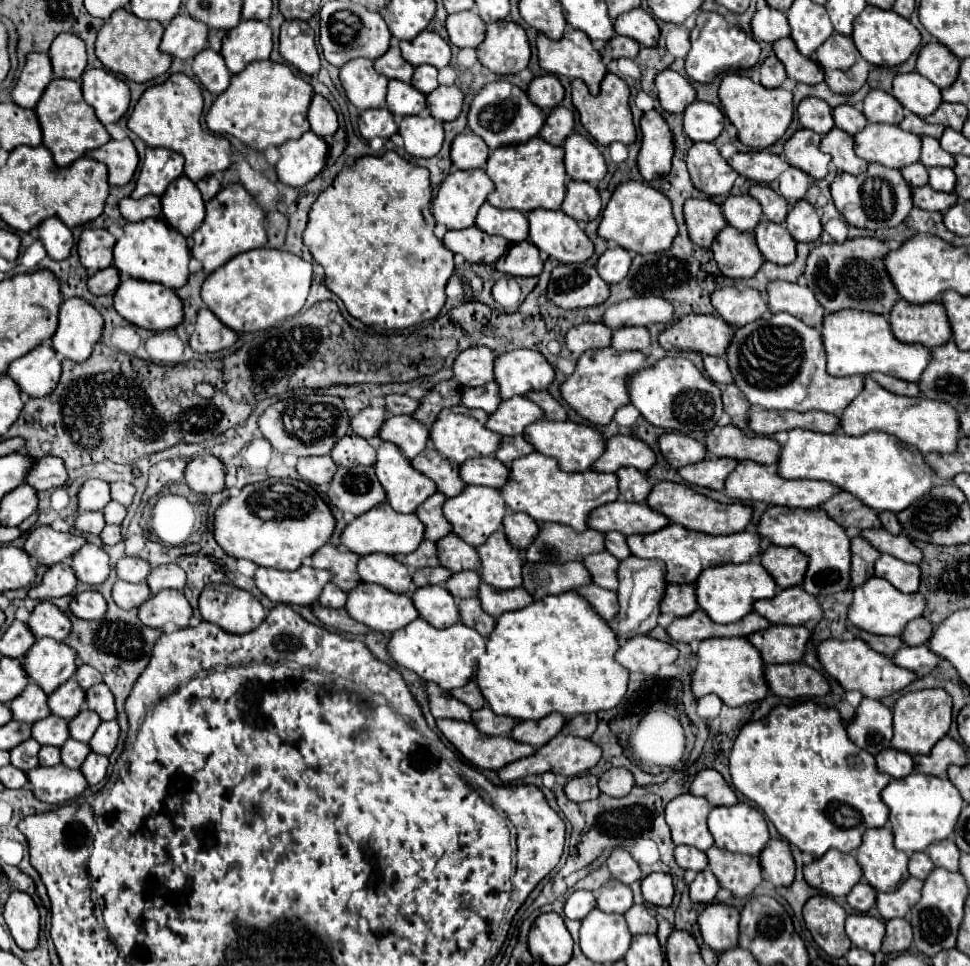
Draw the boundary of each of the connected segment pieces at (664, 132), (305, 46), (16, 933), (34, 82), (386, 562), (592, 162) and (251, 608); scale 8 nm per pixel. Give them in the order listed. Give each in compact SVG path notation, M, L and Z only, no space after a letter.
M648 111L640 119L642 147L638 153L638 169L644 181L652 181L670 173L672 163L672 133L658 111Z
M286 20L280 29L280 55L286 63L306 75L318 75L320 55L314 43L314 31L306 21Z
M12 891L4 905L4 921L12 939L20 949L34 949L38 945L40 915L32 897L24 891Z
M30 53L26 55L24 69L16 87L12 89L12 101L20 107L34 107L44 91L44 87L52 79L52 65L46 53Z
M370 553L362 557L358 563L358 573L362 581L380 583L394 593L408 593L412 585L410 569L386 553Z
M572 133L562 147L566 151L564 165L570 179L598 185L606 175L606 161L598 147L578 133Z
M208 583L202 589L200 615L228 633L248 633L266 619L262 603L252 593L224 583Z

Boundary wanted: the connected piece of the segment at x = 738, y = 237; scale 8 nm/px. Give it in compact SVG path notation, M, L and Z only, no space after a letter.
M726 225L712 243L718 269L730 279L748 279L764 263L752 233L740 233Z

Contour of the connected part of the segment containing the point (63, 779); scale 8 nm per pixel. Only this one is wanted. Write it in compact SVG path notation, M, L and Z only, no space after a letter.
M64 765L36 767L28 771L28 781L34 795L40 801L60 805L78 797L86 787L86 777L78 769L68 769Z

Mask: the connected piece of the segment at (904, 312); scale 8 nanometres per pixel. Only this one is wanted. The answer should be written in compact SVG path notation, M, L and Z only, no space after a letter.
M900 299L890 311L890 325L898 341L940 347L952 337L946 309L940 301L926 305L910 305Z

